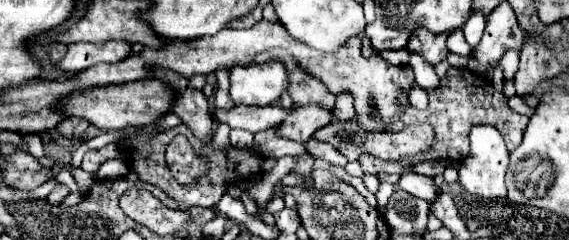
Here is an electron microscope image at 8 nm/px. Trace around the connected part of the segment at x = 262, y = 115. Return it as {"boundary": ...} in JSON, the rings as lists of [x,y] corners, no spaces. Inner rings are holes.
{"boundary":[[[236,105],[232,109],[214,109],[212,119],[214,123],[226,123],[232,129],[246,129],[252,133],[264,131],[268,127],[280,125],[286,119],[288,111],[284,111],[280,105],[268,105],[268,107],[248,107],[248,105]]]}

